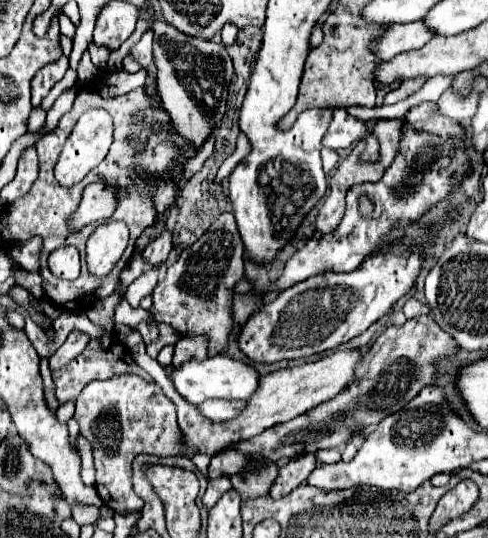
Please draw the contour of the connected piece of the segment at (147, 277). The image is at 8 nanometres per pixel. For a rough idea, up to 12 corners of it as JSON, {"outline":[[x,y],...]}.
{"outline":[[162,264],[148,268],[132,286],[126,300],[136,308],[156,288]]}

